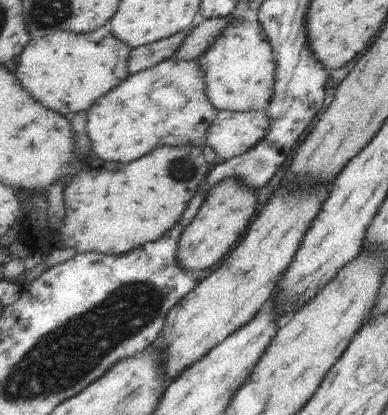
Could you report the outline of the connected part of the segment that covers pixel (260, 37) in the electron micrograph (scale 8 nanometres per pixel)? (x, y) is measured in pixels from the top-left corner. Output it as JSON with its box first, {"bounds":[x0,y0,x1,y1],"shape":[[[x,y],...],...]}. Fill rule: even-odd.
{"bounds":[198,18,277,111],"shape":[[[243,18],[233,19],[222,36],[198,61],[206,77],[206,96],[217,111],[265,111],[275,92],[277,60],[263,26]]]}

